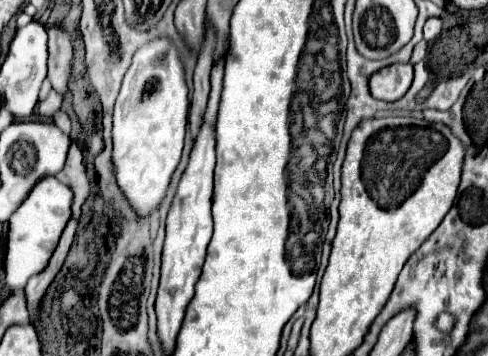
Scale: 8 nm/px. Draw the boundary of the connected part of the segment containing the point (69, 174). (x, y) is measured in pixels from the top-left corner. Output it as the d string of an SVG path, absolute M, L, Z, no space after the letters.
M71 142L65 168L57 174L57 178L75 190L87 190L89 188L89 180L87 180L85 166L83 166L83 152L77 148L75 142Z

